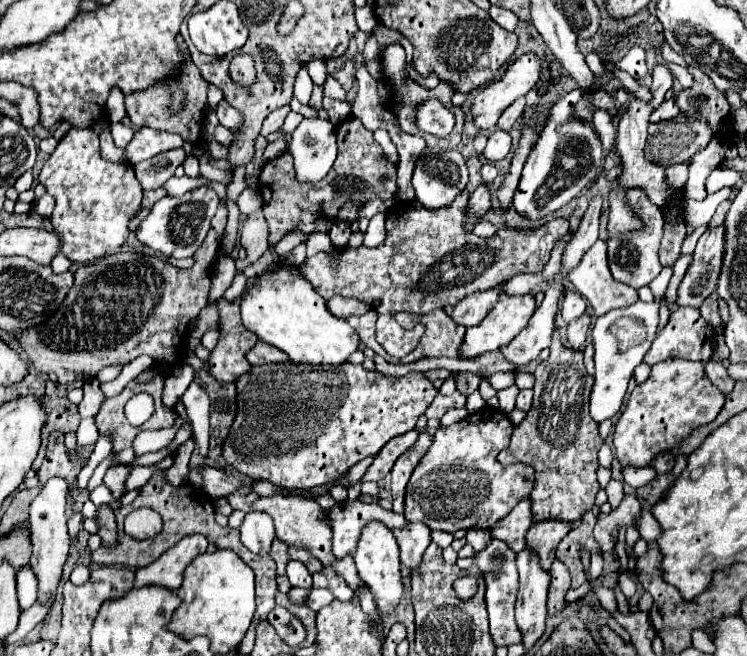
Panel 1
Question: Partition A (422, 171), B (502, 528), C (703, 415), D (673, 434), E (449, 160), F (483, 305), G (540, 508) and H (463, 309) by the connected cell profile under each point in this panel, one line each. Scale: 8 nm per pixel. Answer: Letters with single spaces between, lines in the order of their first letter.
A E
B
C D
F H
G

